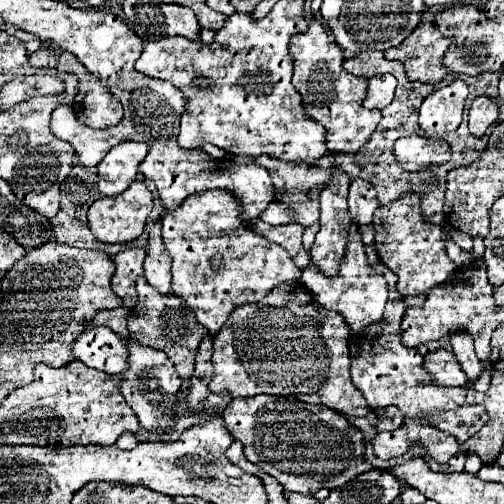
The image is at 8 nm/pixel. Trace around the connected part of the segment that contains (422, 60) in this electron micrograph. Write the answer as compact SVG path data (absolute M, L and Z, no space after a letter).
M422 21L398 47L384 51L388 61L402 61L406 67L406 77L420 83L440 83L448 75L442 67L442 57L450 47L434 23Z

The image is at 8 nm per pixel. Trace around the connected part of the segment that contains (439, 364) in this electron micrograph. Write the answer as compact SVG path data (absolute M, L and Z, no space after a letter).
M438 349L434 353L428 353L424 357L424 367L436 379L438 385L462 387L468 381L466 373L462 371L462 367L458 365L458 361L454 359L454 353L446 351L446 349Z

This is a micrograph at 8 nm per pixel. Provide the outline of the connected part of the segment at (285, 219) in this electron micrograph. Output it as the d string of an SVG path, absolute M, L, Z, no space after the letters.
M274 201L270 207L266 207L266 211L262 211L260 219L270 225L290 225L294 223L294 211L290 211L284 203Z

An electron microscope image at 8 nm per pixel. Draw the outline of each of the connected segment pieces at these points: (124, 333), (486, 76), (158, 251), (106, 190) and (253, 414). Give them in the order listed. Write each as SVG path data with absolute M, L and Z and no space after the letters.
M118 307L118 309L108 309L108 311L98 311L98 315L94 317L90 325L106 325L122 339L128 339L130 333L126 329L126 321L128 321L128 309Z
M482 73L470 77L470 75L460 75L460 79L464 79L470 87L470 97L478 97L478 95L488 95L488 97L496 97L498 95L498 73Z
M156 221L150 229L150 237L148 237L148 249L146 249L146 261L144 261L144 277L148 279L148 283L152 287L156 287L162 293L170 291L170 283L172 283L172 263L168 257L168 251L162 243L162 235L160 235L160 221Z
M120 143L98 165L98 191L102 195L120 195L136 179L138 165L148 155L146 143Z
M276 395L236 397L222 413L226 429L244 445L244 455L274 477L284 489L314 495L318 489L336 489L372 467L362 459L362 433L348 419L322 405L304 405L298 399Z

